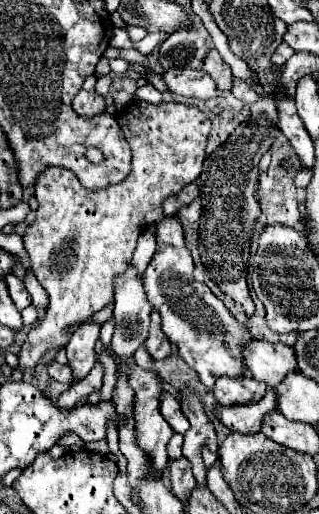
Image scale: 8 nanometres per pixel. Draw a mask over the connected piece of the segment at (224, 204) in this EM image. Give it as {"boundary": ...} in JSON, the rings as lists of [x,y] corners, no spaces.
{"boundary":[[[271,93],[251,105],[247,123],[241,123],[229,135],[229,139],[205,159],[203,171],[197,179],[203,199],[203,215],[199,223],[201,261],[211,281],[215,281],[223,289],[223,293],[227,293],[235,303],[239,303],[245,309],[247,317],[251,317],[255,311],[245,279],[249,259],[249,235],[253,231],[255,219],[261,213],[255,199],[255,187],[259,177],[259,161],[263,153],[271,147],[279,123],[279,115],[275,111],[277,95],[279,93]]]}

